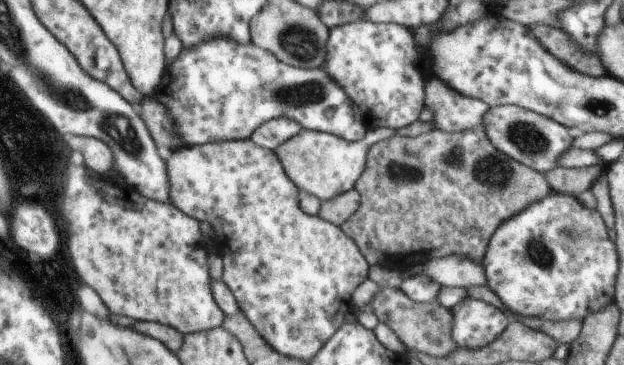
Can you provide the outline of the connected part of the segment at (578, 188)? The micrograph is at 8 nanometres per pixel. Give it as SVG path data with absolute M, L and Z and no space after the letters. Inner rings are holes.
M591 165L581 168L552 169L543 173L543 176L551 190L576 197L579 193L589 189L602 173L605 174L605 167Z

